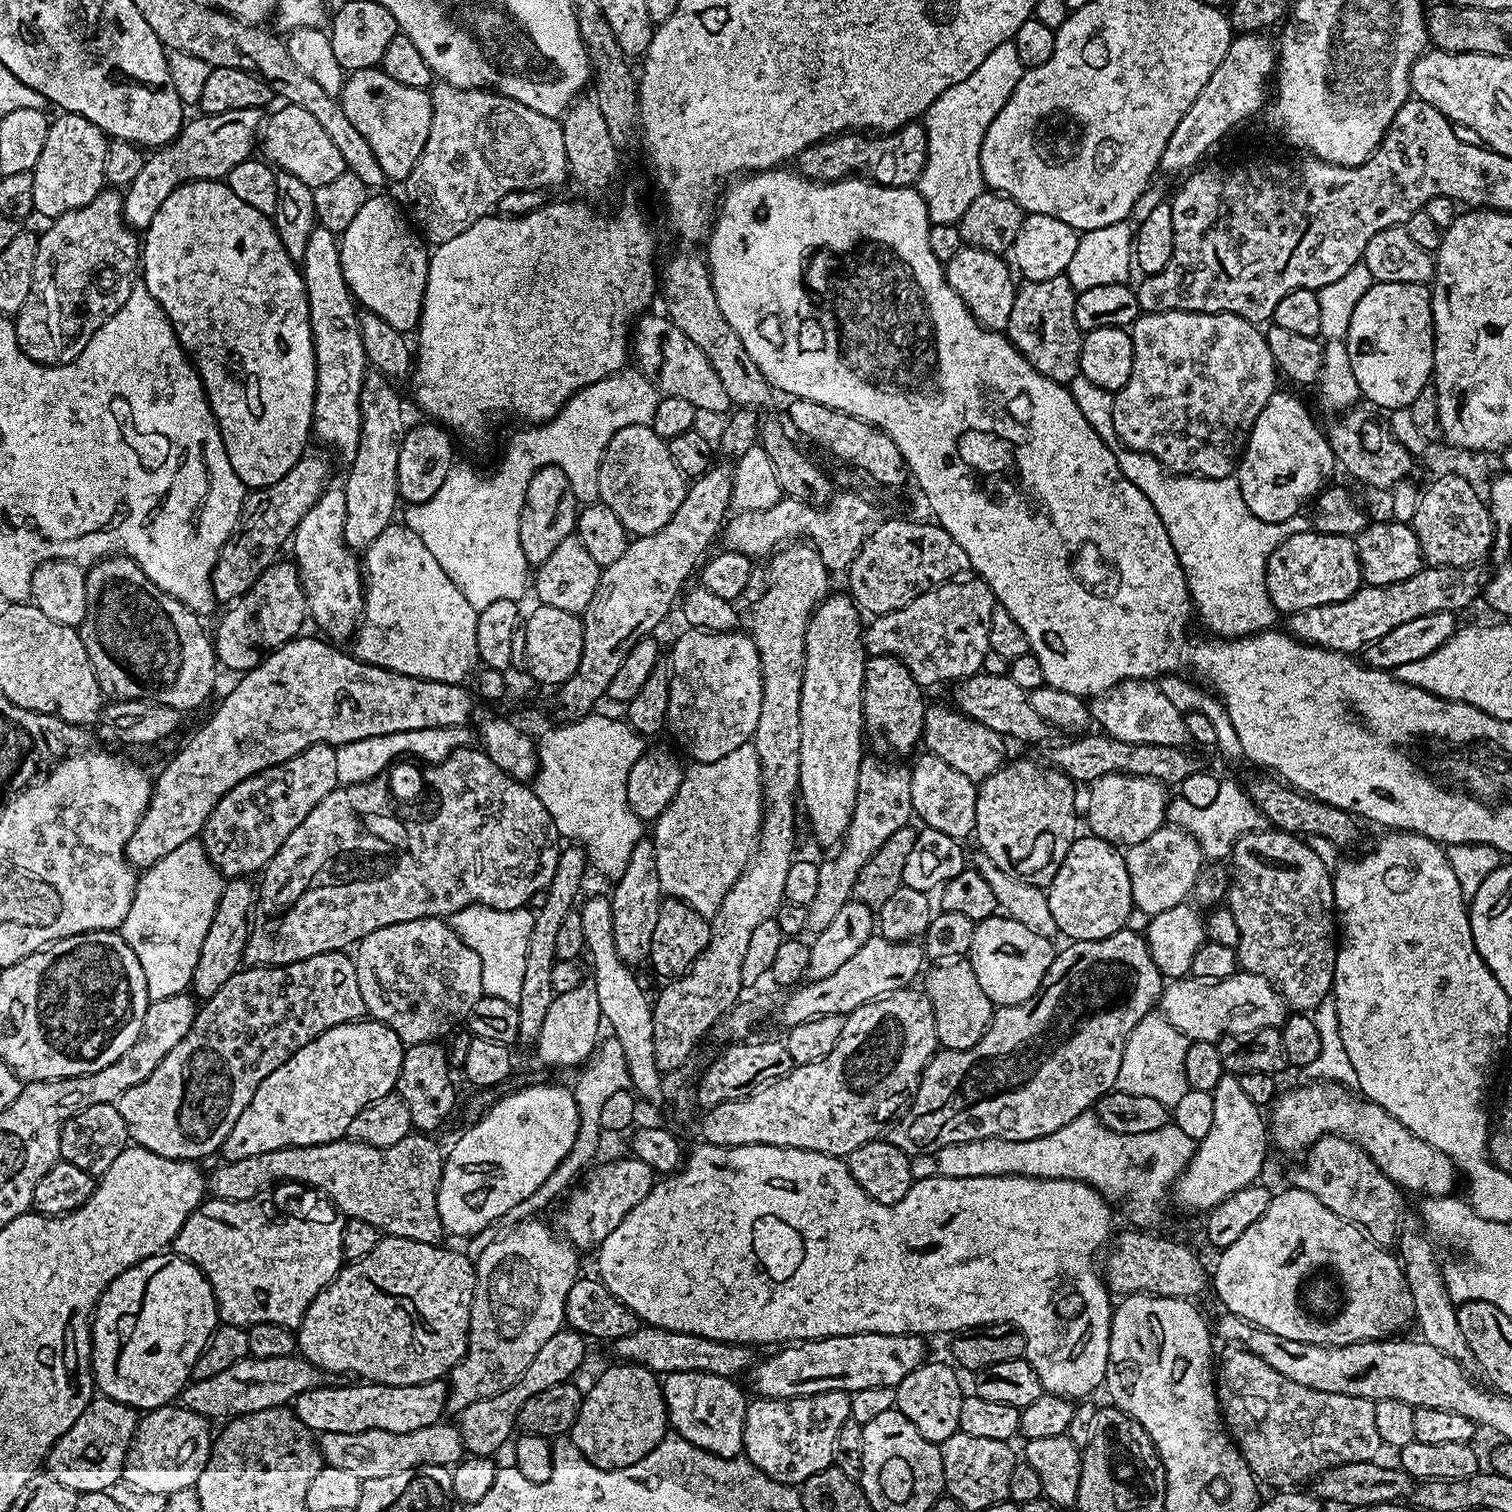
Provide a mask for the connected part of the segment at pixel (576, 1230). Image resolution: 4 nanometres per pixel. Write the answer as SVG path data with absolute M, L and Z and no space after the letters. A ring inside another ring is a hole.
M635 1158L627 1159L616 1160L613 1164L597 1163L596 1172L589 1171L583 1177L584 1188L577 1187L567 1197L568 1205L560 1212L559 1231L573 1248L599 1249L600 1243L616 1229L618 1222L622 1222L622 1218L626 1218L626 1214L630 1214L630 1210L638 1206L646 1194L650 1194L654 1183L651 1166Z

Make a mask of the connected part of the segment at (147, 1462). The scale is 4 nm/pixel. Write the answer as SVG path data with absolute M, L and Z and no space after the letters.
M183 1406L145 1411L139 1417L132 1445L126 1454L123 1483L167 1497L178 1490L195 1488L208 1455L212 1453L214 1432L208 1428L211 1428L209 1421Z

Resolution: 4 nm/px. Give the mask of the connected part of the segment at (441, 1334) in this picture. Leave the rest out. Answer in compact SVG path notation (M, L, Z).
M384 1236L378 1246L374 1246L371 1254L366 1258L345 1263L339 1274L324 1287L310 1302L306 1314L302 1318L300 1327L295 1329L296 1347L303 1359L312 1363L321 1373L353 1372L353 1377L363 1378L373 1384L389 1384L390 1386L414 1386L425 1384L431 1380L444 1380L451 1373L452 1368L461 1360L468 1349L468 1331L470 1330L470 1306L474 1302L476 1289L476 1266L471 1259L467 1260L460 1252L451 1252L440 1244L427 1244L401 1236Z

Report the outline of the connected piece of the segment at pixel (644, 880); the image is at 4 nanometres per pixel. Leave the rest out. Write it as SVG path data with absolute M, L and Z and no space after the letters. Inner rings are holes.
M642 838L634 846L626 870L611 887L614 946L618 948L618 958L624 960L625 964L629 966L645 963L650 954L650 942L654 942L654 930L658 927L658 910L664 896L662 882L658 882L655 839Z

